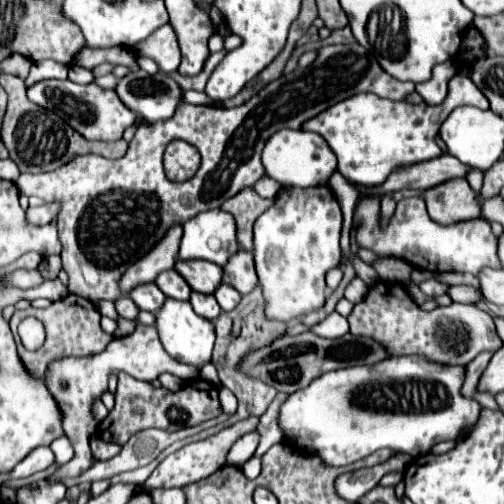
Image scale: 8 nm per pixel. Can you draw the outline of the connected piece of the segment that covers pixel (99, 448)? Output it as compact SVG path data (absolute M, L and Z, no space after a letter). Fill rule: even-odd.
M96 436L90 438L90 448L92 448L92 456L94 460L110 460L112 456L116 456L120 452L120 446L114 442L104 442Z

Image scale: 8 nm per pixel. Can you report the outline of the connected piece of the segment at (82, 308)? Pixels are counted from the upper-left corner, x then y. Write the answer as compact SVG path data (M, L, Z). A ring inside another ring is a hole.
M66 296L64 300L58 300L54 304L50 304L44 310L36 310L36 308L28 308L28 310L20 310L14 312L12 320L10 320L10 328L16 336L16 344L18 344L18 356L24 364L24 368L28 370L28 374L32 378L40 378L46 374L46 368L52 360L56 358L64 358L64 356L90 356L90 354L98 354L106 348L106 344L112 340L110 334L106 334L100 328L100 312L96 310L96 306L92 302L88 302L86 298L80 296ZM26 316L34 316L38 318L44 326L46 326L46 346L42 346L36 352L28 352L18 338L18 324L26 318Z

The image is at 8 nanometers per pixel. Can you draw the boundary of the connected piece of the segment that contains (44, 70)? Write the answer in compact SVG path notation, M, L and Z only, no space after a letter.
M44 60L38 64L32 64L32 72L29 72L28 78L25 80L26 87L30 87L34 82L42 82L42 80L65 80L68 78L69 66L54 62L54 60Z

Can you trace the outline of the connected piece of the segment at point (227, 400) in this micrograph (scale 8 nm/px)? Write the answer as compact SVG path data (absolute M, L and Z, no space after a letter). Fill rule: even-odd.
M220 388L220 402L222 402L222 408L226 414L234 414L238 410L238 402L236 402L236 396L226 390L226 388Z

